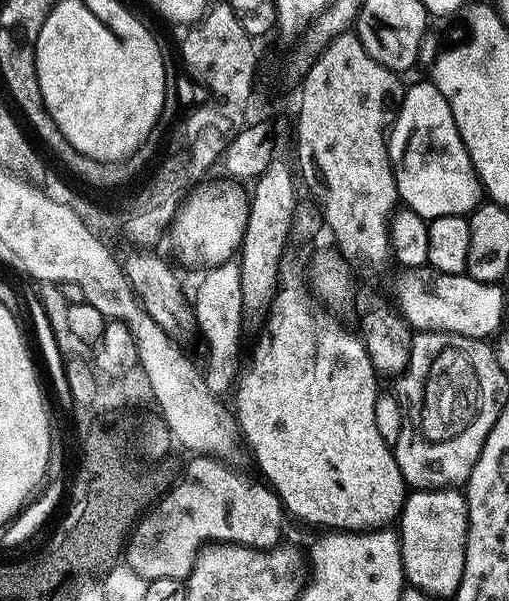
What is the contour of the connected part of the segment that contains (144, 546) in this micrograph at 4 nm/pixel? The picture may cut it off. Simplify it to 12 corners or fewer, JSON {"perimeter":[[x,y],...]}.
{"perimeter":[[196,455],[127,539],[127,566],[187,580],[211,531],[283,536],[279,495]]}

